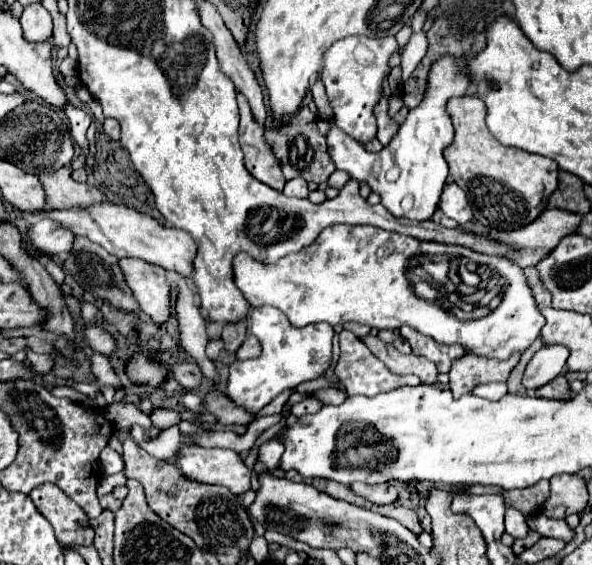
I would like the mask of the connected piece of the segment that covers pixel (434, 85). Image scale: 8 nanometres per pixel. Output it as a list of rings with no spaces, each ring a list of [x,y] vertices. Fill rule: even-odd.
[[[440,58],[428,78],[428,90],[424,100],[410,110],[408,118],[400,124],[398,134],[390,140],[388,146],[384,146],[380,152],[368,152],[362,144],[354,142],[348,134],[342,134],[332,124],[332,130],[328,132],[328,154],[336,169],[350,174],[350,178],[358,180],[360,184],[368,184],[372,192],[380,194],[382,206],[394,216],[394,218],[408,218],[416,222],[430,220],[438,206],[438,194],[442,192],[442,186],[446,184],[448,176],[448,164],[442,156],[442,150],[452,142],[454,128],[450,122],[450,116],[446,112],[446,102],[452,96],[464,96],[470,80],[466,74],[466,64],[462,68],[456,66],[456,62],[448,58]]]

